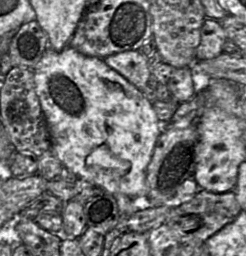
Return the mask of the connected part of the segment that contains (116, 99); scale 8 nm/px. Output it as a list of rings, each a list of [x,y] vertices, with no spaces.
[[[71,46],[61,51],[47,48],[33,69],[35,91],[46,121],[52,151],[62,165],[78,178],[101,187],[106,193],[124,194],[134,201],[146,201],[147,168],[162,125],[149,100],[102,58],[86,56]]]

